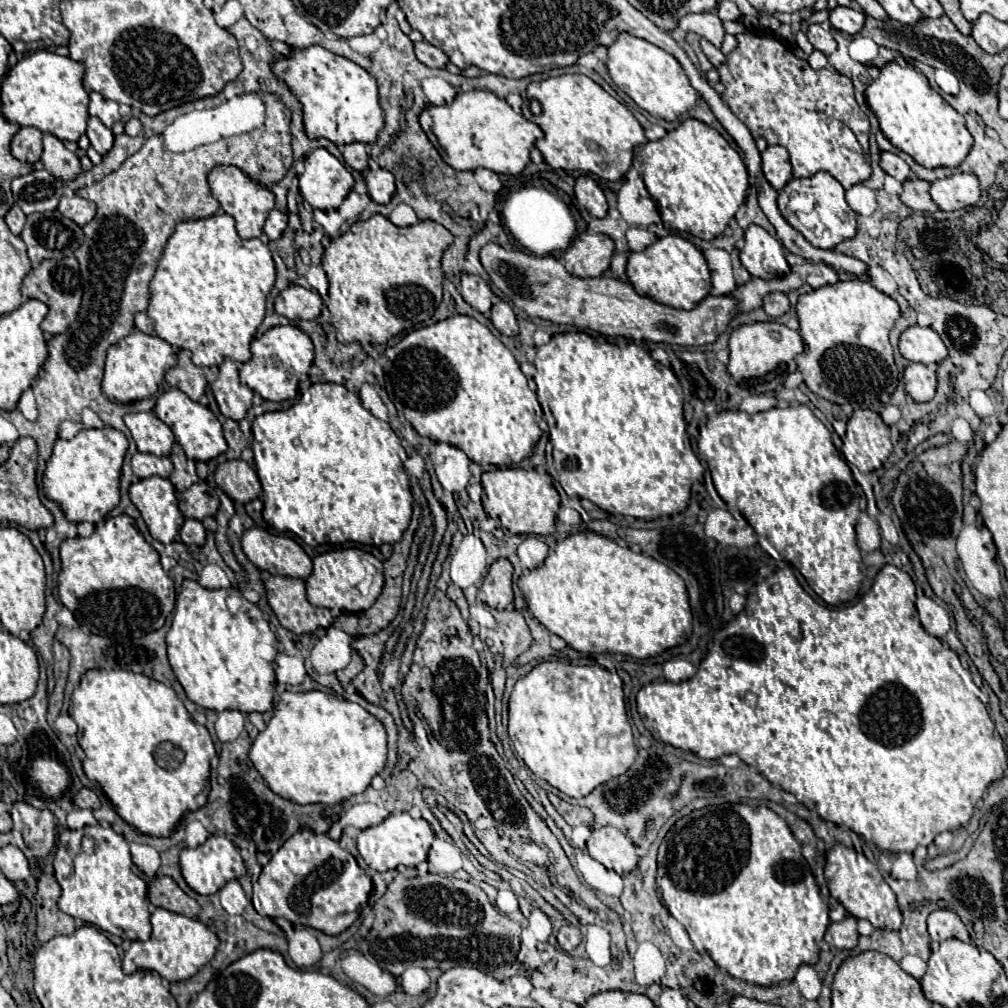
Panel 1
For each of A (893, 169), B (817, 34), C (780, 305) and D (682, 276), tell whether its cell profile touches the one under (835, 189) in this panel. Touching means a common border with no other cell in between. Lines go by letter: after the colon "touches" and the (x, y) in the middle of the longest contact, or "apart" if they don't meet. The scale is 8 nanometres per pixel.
A: apart
B: apart
C: apart
D: apart

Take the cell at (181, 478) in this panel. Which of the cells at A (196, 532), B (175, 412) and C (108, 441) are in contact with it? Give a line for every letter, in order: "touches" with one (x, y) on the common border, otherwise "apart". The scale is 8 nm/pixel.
A: apart
B: touches (184, 452)
C: apart

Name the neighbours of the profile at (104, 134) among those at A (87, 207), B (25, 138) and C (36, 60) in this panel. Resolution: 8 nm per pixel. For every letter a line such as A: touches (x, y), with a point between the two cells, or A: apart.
A: apart
B: apart
C: touches (86, 124)

